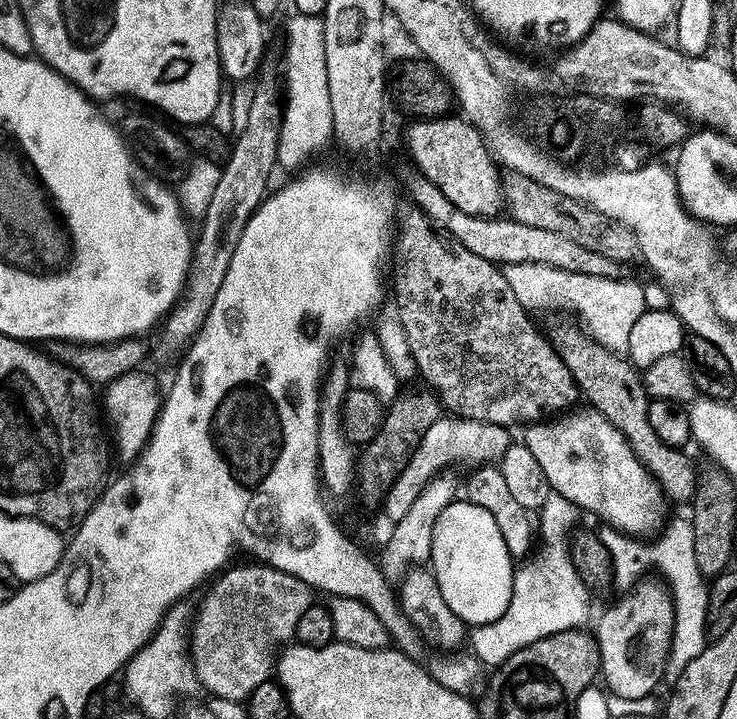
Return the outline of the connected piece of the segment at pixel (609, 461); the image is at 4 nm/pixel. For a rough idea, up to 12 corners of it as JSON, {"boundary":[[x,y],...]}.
{"boundary":[[584,406],[523,429],[551,491],[640,538],[660,484]]}

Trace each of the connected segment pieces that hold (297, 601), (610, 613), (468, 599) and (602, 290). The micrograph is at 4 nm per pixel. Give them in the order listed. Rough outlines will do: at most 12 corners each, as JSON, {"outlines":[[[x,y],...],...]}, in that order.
{"outlines":[[[259,562],[212,582],[190,624],[201,689],[241,702],[314,603]],[[641,579],[594,630],[620,698],[653,695],[670,661],[672,595]],[[463,498],[438,514],[430,568],[465,625],[502,616],[514,558]],[[545,263],[501,272],[524,311],[572,308],[627,355],[642,287]]]}

